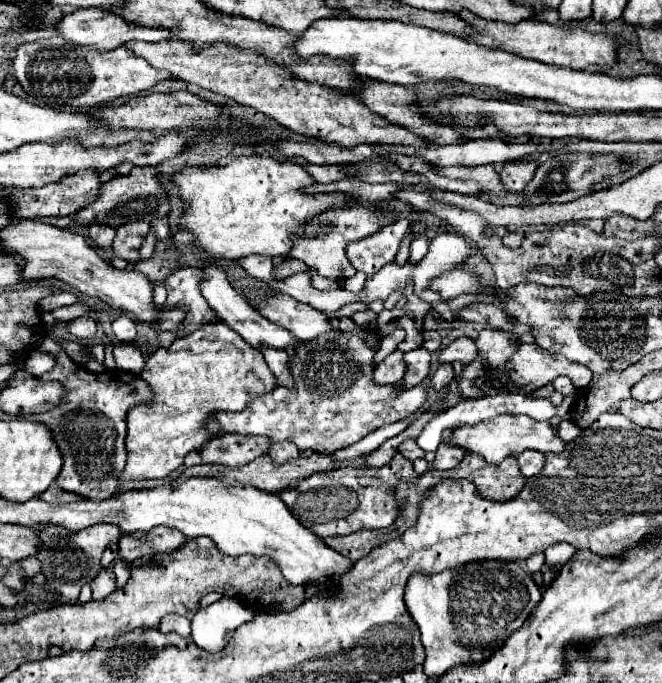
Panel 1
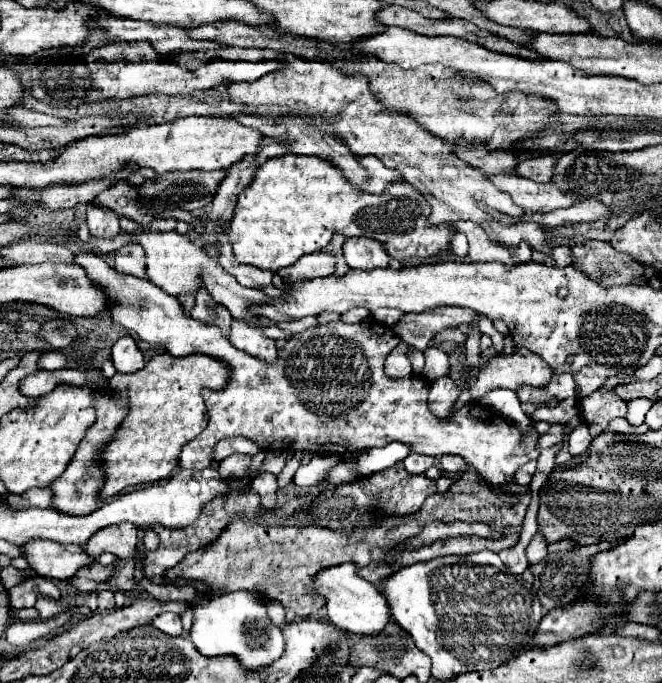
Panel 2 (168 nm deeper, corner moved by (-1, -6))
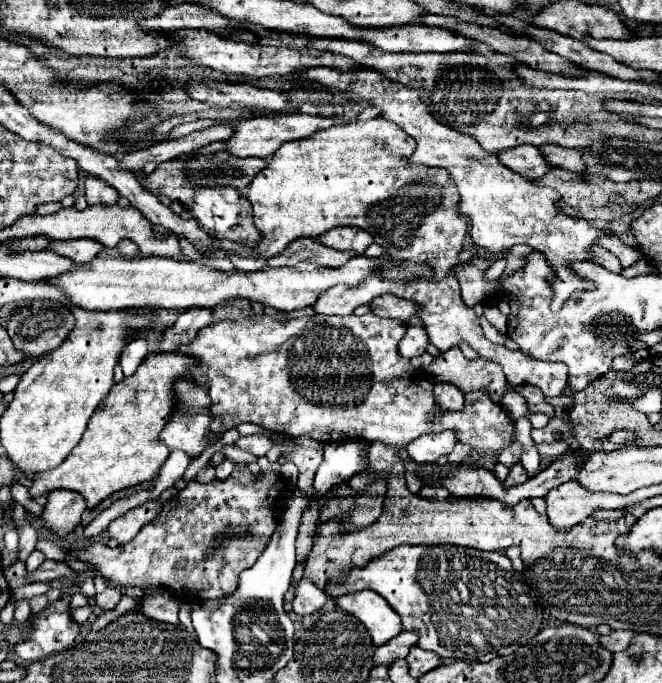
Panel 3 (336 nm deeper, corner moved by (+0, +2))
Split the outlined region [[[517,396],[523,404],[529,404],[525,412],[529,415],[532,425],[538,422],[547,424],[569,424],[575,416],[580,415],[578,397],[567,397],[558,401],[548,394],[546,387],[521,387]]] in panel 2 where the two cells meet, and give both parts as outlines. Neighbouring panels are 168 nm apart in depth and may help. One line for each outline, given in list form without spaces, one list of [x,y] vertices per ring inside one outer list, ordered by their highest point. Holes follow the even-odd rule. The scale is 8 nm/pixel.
[[[521,387],[518,391],[517,396],[519,401],[523,404],[529,404],[529,408],[525,412],[530,415],[538,406],[538,404],[549,403],[552,405],[557,405],[558,400],[548,394],[546,387],[543,388],[530,388],[530,387]]]
[[[567,397],[565,400],[558,401],[557,405],[538,404],[529,415],[530,423],[532,425],[538,422],[547,422],[550,425],[569,424],[575,416],[580,415],[578,401],[578,397]]]

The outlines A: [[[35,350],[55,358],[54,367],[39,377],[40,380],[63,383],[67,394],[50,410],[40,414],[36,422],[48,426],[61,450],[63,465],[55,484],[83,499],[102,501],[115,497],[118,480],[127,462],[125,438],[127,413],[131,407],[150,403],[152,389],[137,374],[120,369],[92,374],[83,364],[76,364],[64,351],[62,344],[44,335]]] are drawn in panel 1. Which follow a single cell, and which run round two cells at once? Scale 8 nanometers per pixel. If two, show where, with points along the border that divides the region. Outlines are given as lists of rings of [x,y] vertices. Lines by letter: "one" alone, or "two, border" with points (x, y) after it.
A: one

